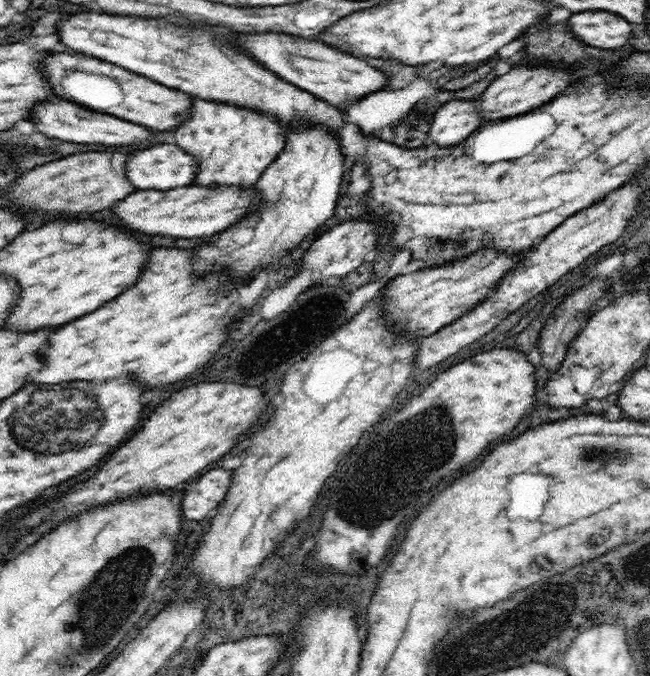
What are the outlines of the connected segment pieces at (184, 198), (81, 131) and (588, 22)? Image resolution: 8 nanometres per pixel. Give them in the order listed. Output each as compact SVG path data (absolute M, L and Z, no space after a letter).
M186 186L186 188L172 188L168 192L132 192L132 196L126 196L118 202L114 208L114 214L120 220L120 226L138 230L140 234L160 234L160 236L172 236L172 238L202 238L212 236L214 232L222 232L228 226L236 224L248 213L259 209L263 205L257 188L200 188L200 186Z
M48 100L44 104L38 104L30 116L30 120L36 124L40 132L46 136L54 136L66 142L76 142L76 144L106 144L106 146L130 146L130 144L142 144L148 142L152 136L152 130L132 124L126 120L120 120L116 116L108 116L102 112L92 112L88 108L82 108L78 104L72 104L68 100Z
M610 12L574 14L568 24L582 42L596 48L620 48L632 36L630 22Z

